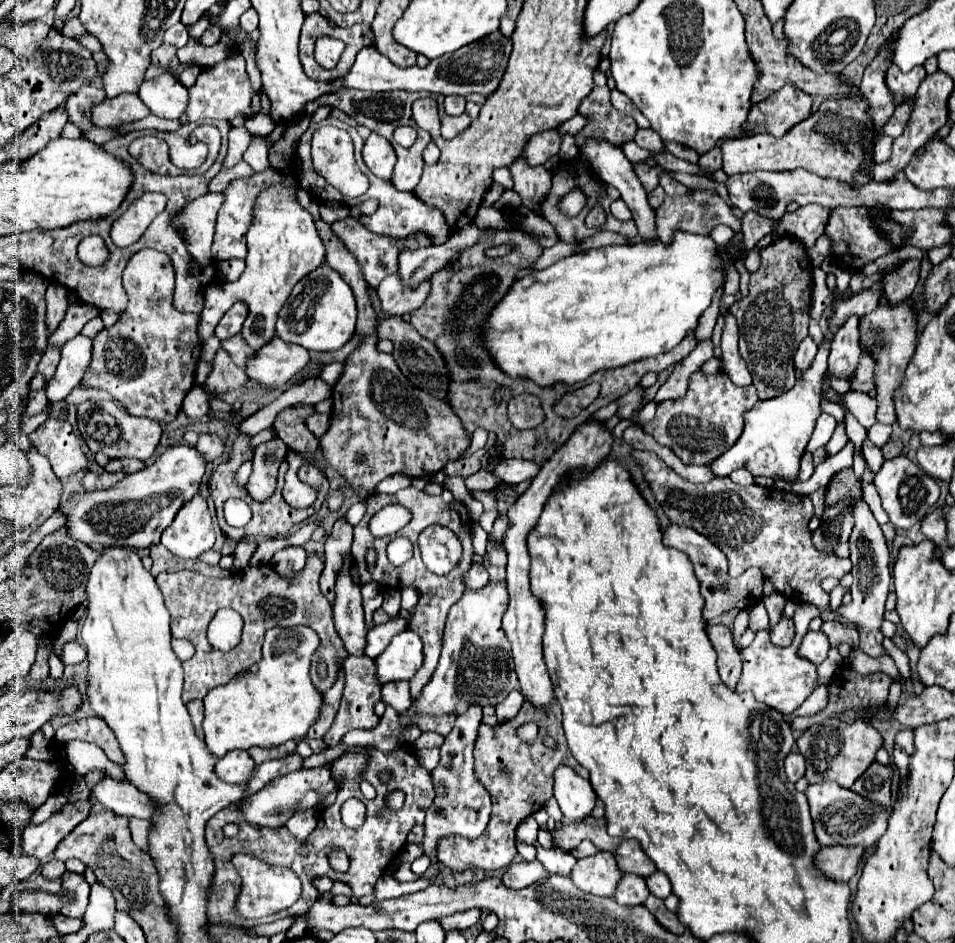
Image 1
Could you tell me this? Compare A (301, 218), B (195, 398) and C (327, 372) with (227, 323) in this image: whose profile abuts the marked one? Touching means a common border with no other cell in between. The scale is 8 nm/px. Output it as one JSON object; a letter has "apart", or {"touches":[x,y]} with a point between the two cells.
{"A":{"touches":[229,308]},"B":"apart","C":"apart"}

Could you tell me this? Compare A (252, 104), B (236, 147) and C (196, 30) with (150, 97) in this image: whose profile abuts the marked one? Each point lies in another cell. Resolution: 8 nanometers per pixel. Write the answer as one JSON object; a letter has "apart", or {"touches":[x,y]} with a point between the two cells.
{"A":{"touches":[186,104]},"B":"apart","C":"apart"}

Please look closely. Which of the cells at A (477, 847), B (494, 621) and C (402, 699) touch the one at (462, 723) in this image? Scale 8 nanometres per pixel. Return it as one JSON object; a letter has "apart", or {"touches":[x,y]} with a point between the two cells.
{"A":{"touches":[483,787]},"B":{"touches":[469,706]},"C":"apart"}

